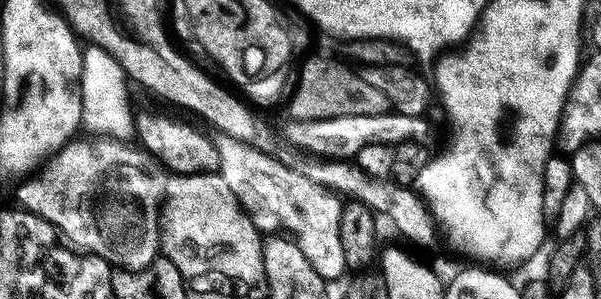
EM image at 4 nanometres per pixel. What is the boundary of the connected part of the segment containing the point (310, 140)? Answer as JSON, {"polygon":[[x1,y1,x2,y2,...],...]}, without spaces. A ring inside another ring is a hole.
{"polygon":[[394,111,377,116,350,116,332,120,288,123,286,139,298,148,324,158,353,158,366,144,405,144,426,141,427,124,423,116,404,116]]}

